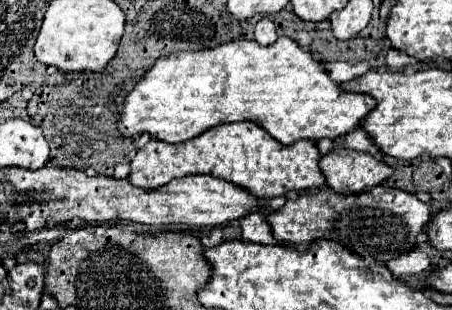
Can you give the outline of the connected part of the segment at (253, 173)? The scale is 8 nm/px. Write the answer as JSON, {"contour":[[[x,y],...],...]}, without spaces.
{"contour":[[[241,121],[233,125],[219,125],[205,135],[189,139],[181,145],[171,145],[159,139],[151,139],[131,159],[129,181],[141,189],[157,189],[175,177],[207,173],[237,187],[247,189],[253,197],[279,197],[289,191],[305,191],[325,183],[325,175],[319,169],[319,149],[313,141],[303,139],[295,145],[281,145],[261,125],[253,121]]]}

